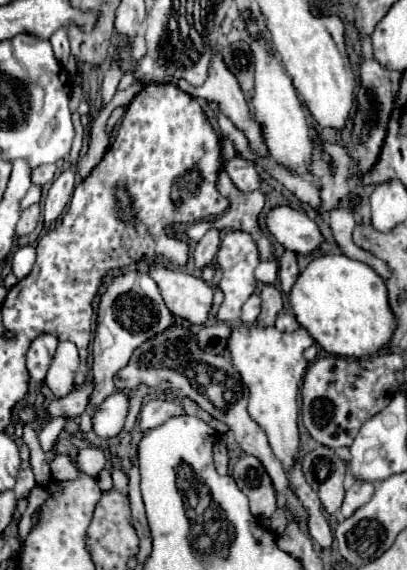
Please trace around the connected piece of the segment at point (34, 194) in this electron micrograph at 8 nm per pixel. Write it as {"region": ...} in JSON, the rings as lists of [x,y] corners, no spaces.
{"region":[[[33,185],[33,187],[27,191],[27,195],[23,197],[23,201],[21,201],[21,207],[25,209],[25,207],[29,207],[29,205],[37,203],[37,201],[41,199],[41,189],[43,189],[43,185]]]}

